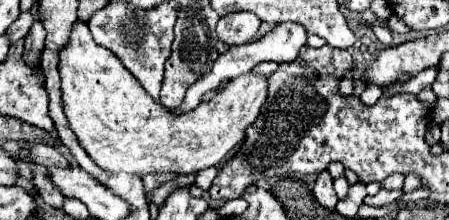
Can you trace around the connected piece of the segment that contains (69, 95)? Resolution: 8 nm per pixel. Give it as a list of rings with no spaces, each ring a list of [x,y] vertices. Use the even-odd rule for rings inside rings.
[[[76,22],[68,46],[60,52],[60,78],[62,78],[62,100],[64,112],[70,122],[70,128],[78,136],[82,148],[88,156],[110,174],[130,172],[130,174],[150,174],[150,172],[174,172],[174,174],[192,174],[204,168],[216,166],[224,156],[246,138],[246,128],[258,118],[266,98],[268,98],[268,76],[258,72],[242,74],[228,82],[210,102],[200,102],[194,110],[184,114],[174,114],[158,100],[150,98],[146,90],[124,70],[120,58],[116,58],[108,48],[92,40],[90,28],[84,22]]]

